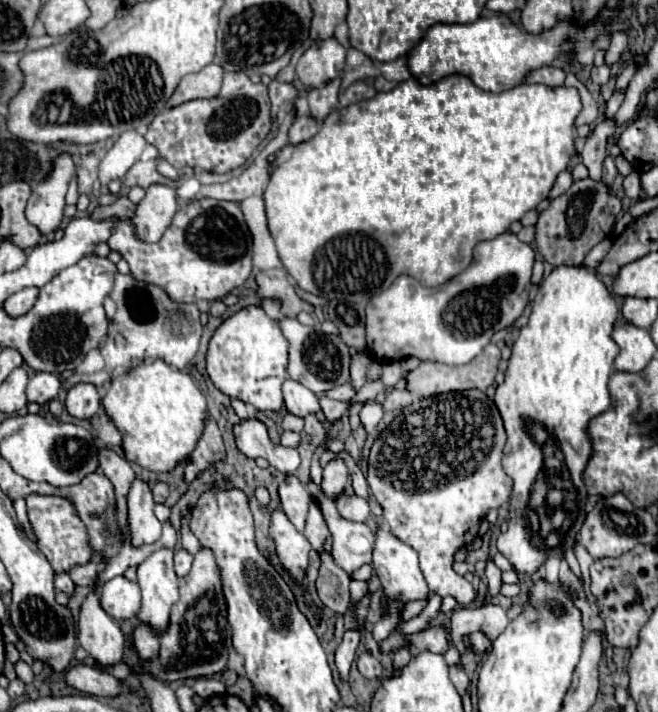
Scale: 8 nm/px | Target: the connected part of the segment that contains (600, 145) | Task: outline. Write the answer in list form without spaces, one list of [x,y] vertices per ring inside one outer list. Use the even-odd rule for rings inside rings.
[[[607,118],[605,122],[599,122],[595,126],[595,130],[587,136],[585,148],[581,152],[583,164],[589,168],[589,178],[599,180],[601,178],[601,170],[603,170],[603,160],[607,156],[607,138],[613,136],[617,130],[617,124],[613,118]]]

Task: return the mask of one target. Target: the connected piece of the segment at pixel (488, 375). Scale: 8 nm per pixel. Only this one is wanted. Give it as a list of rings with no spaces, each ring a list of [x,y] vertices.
[[[495,344],[485,346],[485,352],[481,352],[477,358],[473,358],[473,362],[465,364],[465,366],[449,366],[449,364],[437,364],[437,362],[421,362],[419,368],[411,370],[405,378],[407,378],[407,388],[415,394],[419,394],[421,398],[433,396],[433,394],[441,394],[441,392],[453,392],[453,390],[487,390],[493,382],[495,382],[495,374],[497,374],[497,364],[501,360],[501,350]]]

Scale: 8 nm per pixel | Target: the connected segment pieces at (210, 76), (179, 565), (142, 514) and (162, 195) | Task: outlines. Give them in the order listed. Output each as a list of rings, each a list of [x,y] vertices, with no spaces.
[[[217,62],[205,66],[195,74],[187,74],[179,82],[173,96],[169,98],[167,108],[173,108],[173,106],[179,106],[181,102],[189,102],[197,98],[213,98],[219,94],[221,82],[223,82],[223,70]]]
[[[183,548],[177,550],[175,552],[175,574],[185,576],[191,570],[191,562],[193,562],[193,556],[187,550],[183,550]]]
[[[135,478],[127,496],[129,504],[129,526],[133,546],[153,544],[161,536],[161,522],[157,520],[153,508],[153,494],[145,480]]]
[[[153,184],[145,190],[145,198],[137,204],[133,224],[141,240],[157,242],[169,228],[177,212],[177,192],[167,184]]]

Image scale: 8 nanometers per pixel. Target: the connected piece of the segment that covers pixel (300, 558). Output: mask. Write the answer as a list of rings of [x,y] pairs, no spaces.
[[[281,508],[271,510],[269,514],[269,538],[275,542],[275,552],[289,574],[297,580],[303,580],[309,564],[311,544],[301,532],[295,530]]]

